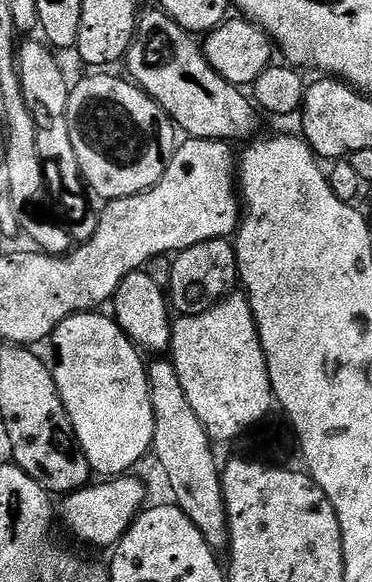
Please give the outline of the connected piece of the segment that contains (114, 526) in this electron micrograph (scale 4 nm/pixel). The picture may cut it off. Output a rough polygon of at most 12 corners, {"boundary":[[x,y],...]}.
{"boundary":[[135,475],[89,483],[58,516],[84,544],[120,543],[145,507]]}

